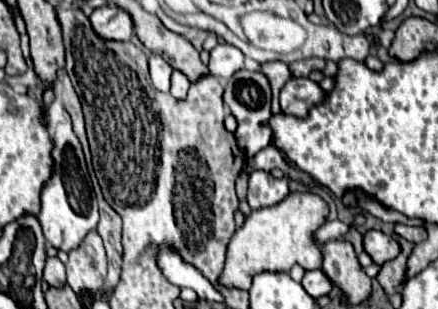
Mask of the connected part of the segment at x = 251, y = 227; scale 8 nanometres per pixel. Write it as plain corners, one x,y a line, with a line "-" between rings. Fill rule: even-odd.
290,193
284,201
272,205
272,207
256,209
250,215
246,215
244,225
240,229
236,229
236,233
232,235
232,239
228,243
226,263
224,263
224,271
218,279
218,283
228,289
250,289
252,277
262,271
290,271
294,267
294,263
308,269
308,211
314,211
314,231
326,223
328,205
314,193

